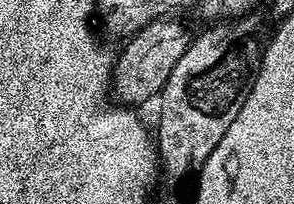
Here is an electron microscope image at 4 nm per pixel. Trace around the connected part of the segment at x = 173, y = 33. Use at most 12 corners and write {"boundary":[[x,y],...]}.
{"boundary":[[178,17],[154,18],[126,39],[113,94],[139,108],[158,99],[191,47]]}

